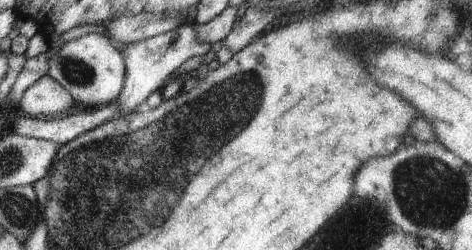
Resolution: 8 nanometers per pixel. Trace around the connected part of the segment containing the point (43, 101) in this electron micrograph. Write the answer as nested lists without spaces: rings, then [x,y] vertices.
[[[46,74],[24,90],[20,108],[33,118],[50,119],[70,113],[76,102],[63,86]]]

